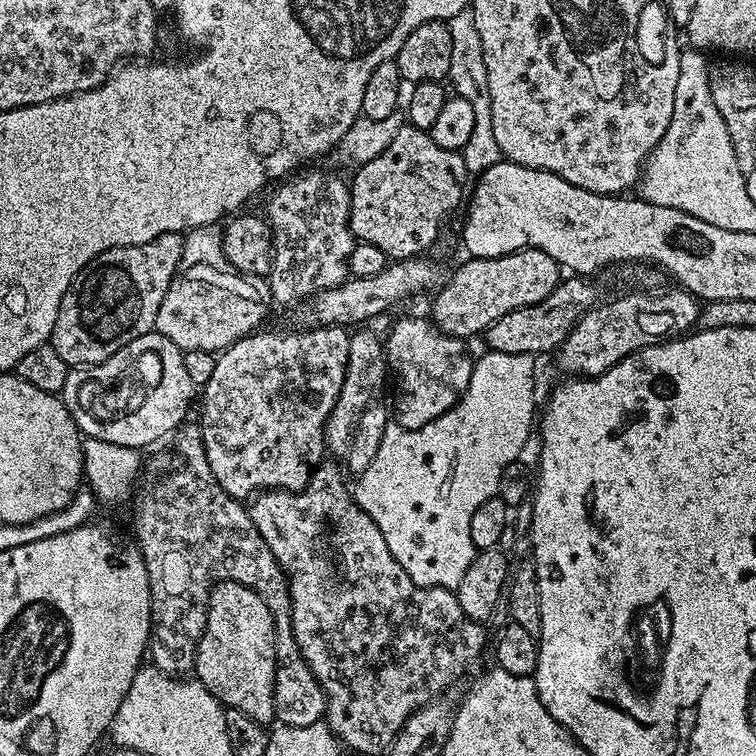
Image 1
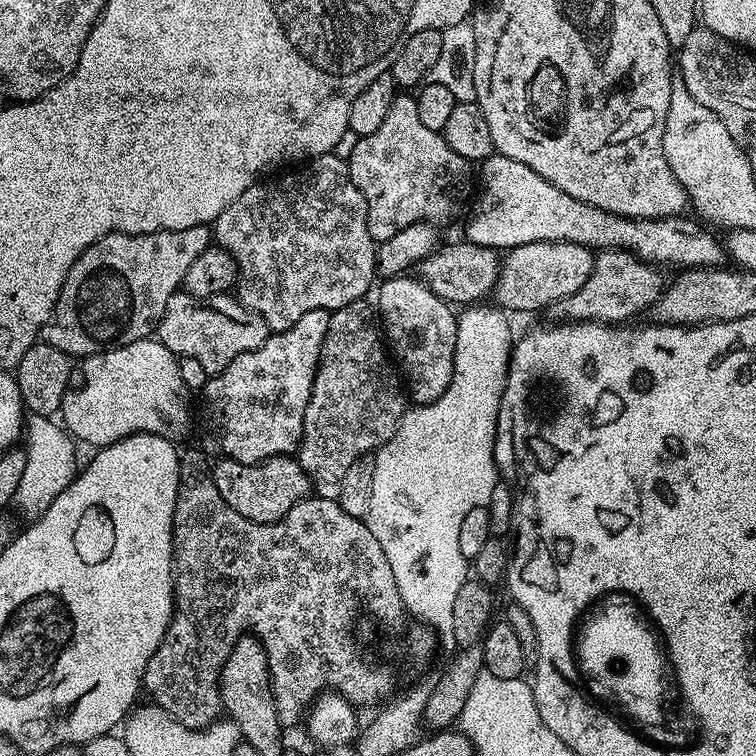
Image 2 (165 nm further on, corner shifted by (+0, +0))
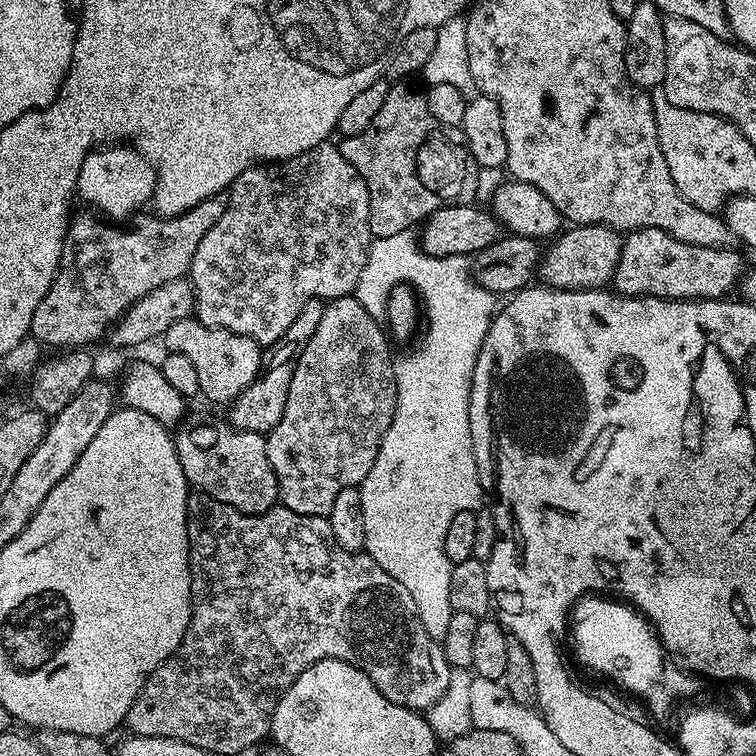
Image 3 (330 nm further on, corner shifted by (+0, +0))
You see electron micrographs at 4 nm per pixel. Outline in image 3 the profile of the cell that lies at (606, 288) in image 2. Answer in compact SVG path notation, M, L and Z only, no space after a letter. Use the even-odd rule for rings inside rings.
M637 228L623 237L611 287L621 296L657 296L663 300L722 300L737 287L746 263L735 247L715 248L682 242L657 228Z

